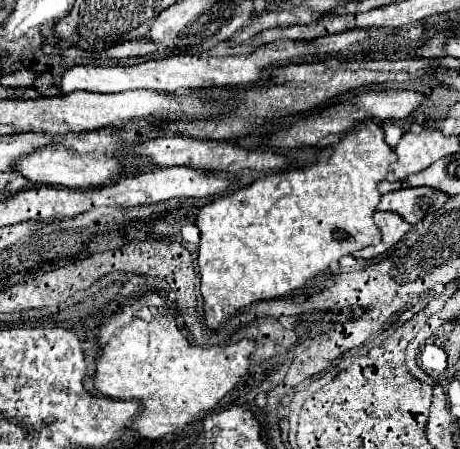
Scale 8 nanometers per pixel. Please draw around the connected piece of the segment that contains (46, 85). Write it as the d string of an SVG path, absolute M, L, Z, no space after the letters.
M50 72L40 74L40 76L34 80L34 88L36 88L42 96L58 96L58 94L60 94L60 88L54 84L54 78L52 78Z

